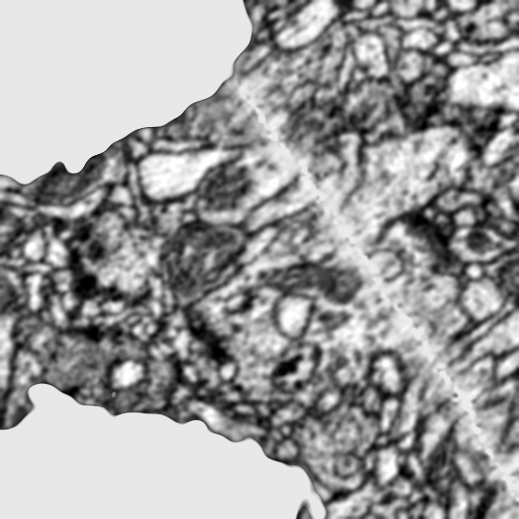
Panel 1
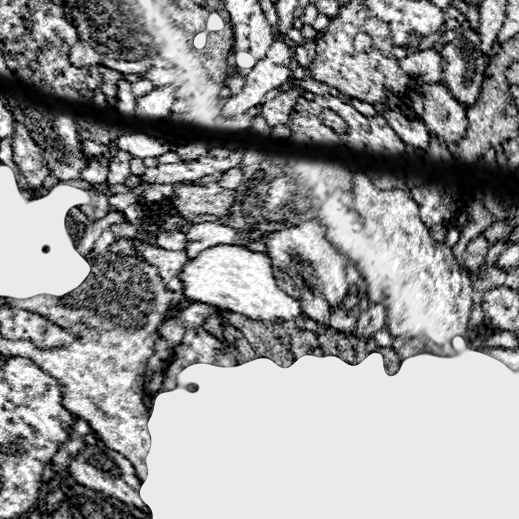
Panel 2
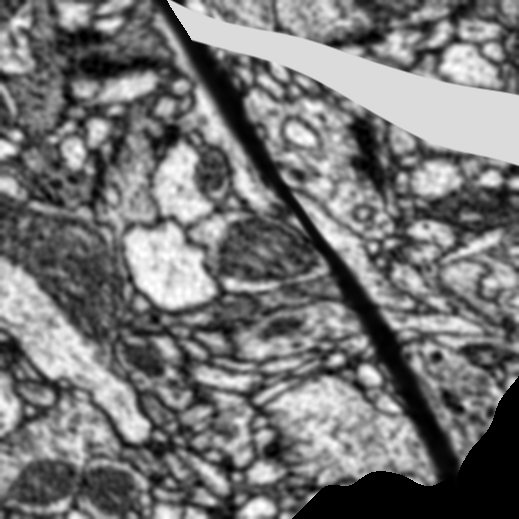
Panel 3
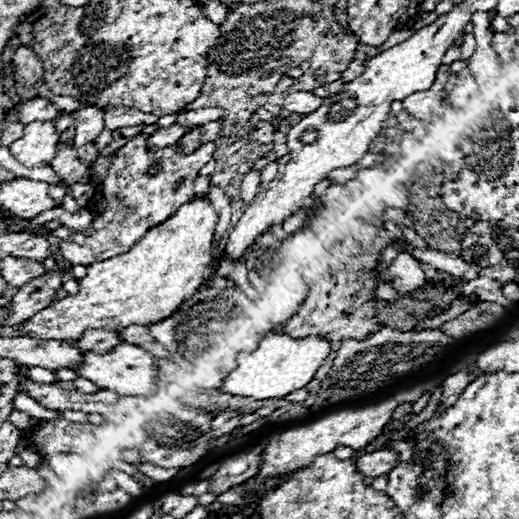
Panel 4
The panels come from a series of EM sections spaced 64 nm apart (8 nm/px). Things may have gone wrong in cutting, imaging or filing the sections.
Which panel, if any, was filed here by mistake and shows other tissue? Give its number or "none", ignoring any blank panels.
none

